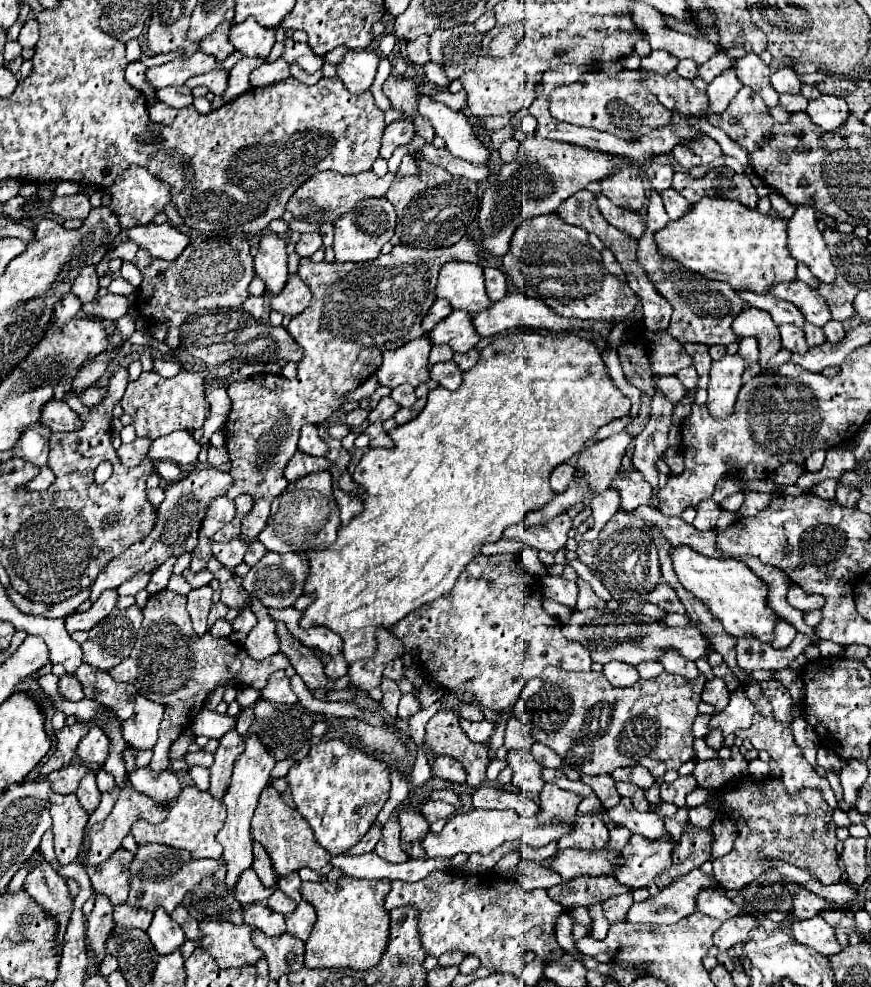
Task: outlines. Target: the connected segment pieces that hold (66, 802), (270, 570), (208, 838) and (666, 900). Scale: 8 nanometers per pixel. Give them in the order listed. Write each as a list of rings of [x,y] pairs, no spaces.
[[[50,792],[50,814],[54,820],[54,848],[60,864],[72,864],[78,858],[88,814],[82,810],[74,794],[62,796]]]
[[[268,552],[256,566],[250,568],[250,572],[244,576],[242,586],[248,594],[258,598],[266,608],[288,608],[288,606],[294,606],[294,602],[300,598],[306,576],[308,576],[308,562],[304,554]]]
[[[196,786],[184,788],[180,796],[176,798],[176,804],[172,804],[172,810],[168,818],[160,824],[148,824],[144,820],[136,820],[132,824],[130,834],[134,836],[138,846],[144,844],[164,844],[172,848],[182,848],[192,854],[192,858],[222,858],[222,846],[216,842],[216,834],[222,828],[226,818],[226,808],[222,802],[218,802],[210,792],[200,792]]]
[[[692,870],[690,874],[674,880],[656,898],[646,902],[634,902],[628,912],[628,922],[638,924],[676,924],[684,916],[696,910],[696,896],[700,888],[718,888],[720,884],[706,876],[702,870]]]

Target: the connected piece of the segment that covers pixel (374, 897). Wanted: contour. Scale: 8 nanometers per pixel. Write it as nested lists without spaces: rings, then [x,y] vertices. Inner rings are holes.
[[[342,876],[336,882],[302,882],[302,896],[314,904],[318,920],[306,940],[304,964],[308,968],[354,968],[368,970],[380,962],[388,944],[388,912],[384,912],[384,896],[388,896],[390,880],[360,880]]]

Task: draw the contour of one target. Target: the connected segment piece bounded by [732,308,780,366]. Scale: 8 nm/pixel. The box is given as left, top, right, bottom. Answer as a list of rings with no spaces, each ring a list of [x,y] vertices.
[[[748,308],[736,316],[732,322],[732,330],[740,336],[752,336],[760,346],[760,364],[764,366],[776,352],[780,352],[780,336],[778,326],[770,318],[768,312],[758,308]]]

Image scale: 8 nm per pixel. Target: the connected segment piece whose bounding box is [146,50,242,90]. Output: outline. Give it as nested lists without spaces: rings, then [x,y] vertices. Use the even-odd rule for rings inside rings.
[[[236,50],[230,58],[226,58],[224,62],[216,62],[214,56],[208,56],[204,52],[194,52],[192,56],[186,58],[176,58],[174,62],[166,62],[162,66],[154,66],[146,70],[146,82],[152,88],[164,88],[164,86],[182,86],[188,78],[196,76],[196,74],[204,74],[210,72],[214,68],[226,68],[232,70],[232,66],[242,58],[242,54]]]

